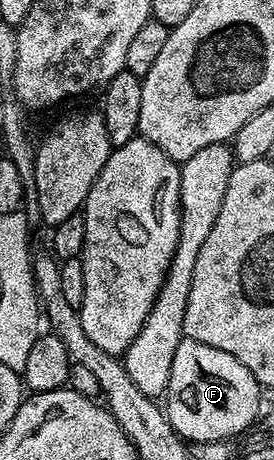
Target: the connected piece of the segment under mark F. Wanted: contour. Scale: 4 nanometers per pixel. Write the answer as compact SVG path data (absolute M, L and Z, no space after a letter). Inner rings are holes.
M187 338L181 340L174 362L170 366L170 382L166 393L166 415L176 435L192 444L218 442L225 438L233 438L244 432L256 420L256 391L258 385L254 374L246 370L238 362L238 358L225 356L222 350L206 347L202 342L194 342Z

